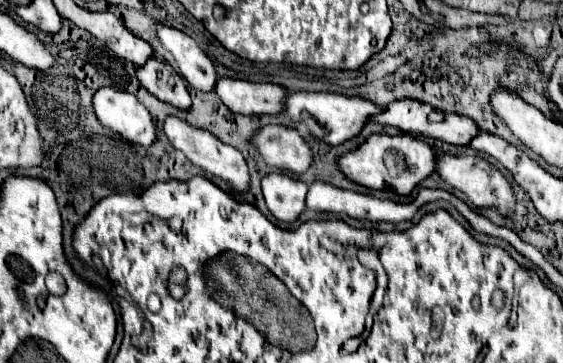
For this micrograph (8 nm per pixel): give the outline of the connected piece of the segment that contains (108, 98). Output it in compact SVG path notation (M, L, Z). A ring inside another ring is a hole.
M102 86L92 98L92 108L98 122L122 138L140 146L150 146L156 140L152 116L134 94Z

